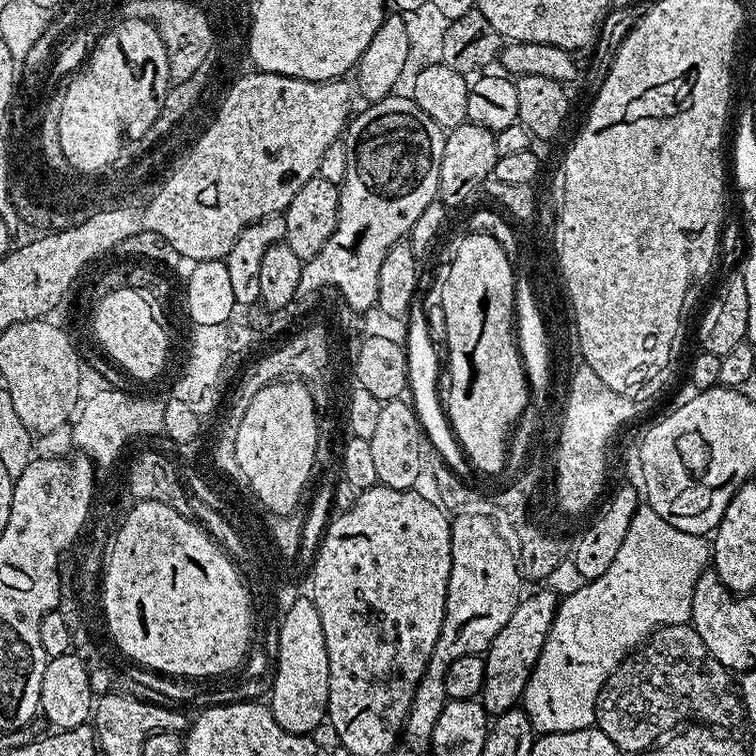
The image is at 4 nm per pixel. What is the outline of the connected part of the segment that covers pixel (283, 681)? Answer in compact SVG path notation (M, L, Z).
M301 598L294 602L290 610L282 614L279 626L280 649L274 659L276 677L270 680L270 707L282 730L297 734L312 734L320 723L322 725L325 723L328 715L328 655L326 638L322 634L322 618L318 618L318 610L311 598Z

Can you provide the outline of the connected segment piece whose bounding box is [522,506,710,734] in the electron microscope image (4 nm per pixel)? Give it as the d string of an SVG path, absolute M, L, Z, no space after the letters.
M637 507L630 530L618 549L618 558L610 562L610 570L606 570L606 574L597 580L587 581L582 590L559 601L550 634L522 697L523 707L537 733L569 732L595 725L600 688L625 656L639 648L657 628L691 621L694 586L709 560L710 544L705 537L686 534L670 526L670 522L666 522L666 518L659 516L652 508Z

